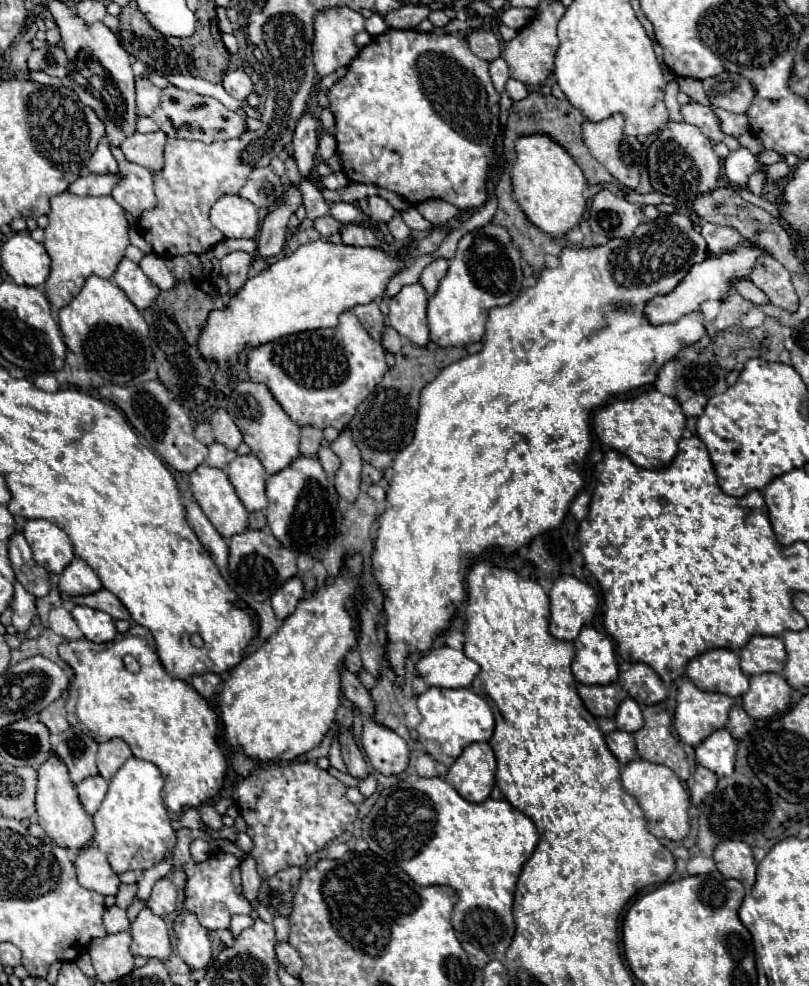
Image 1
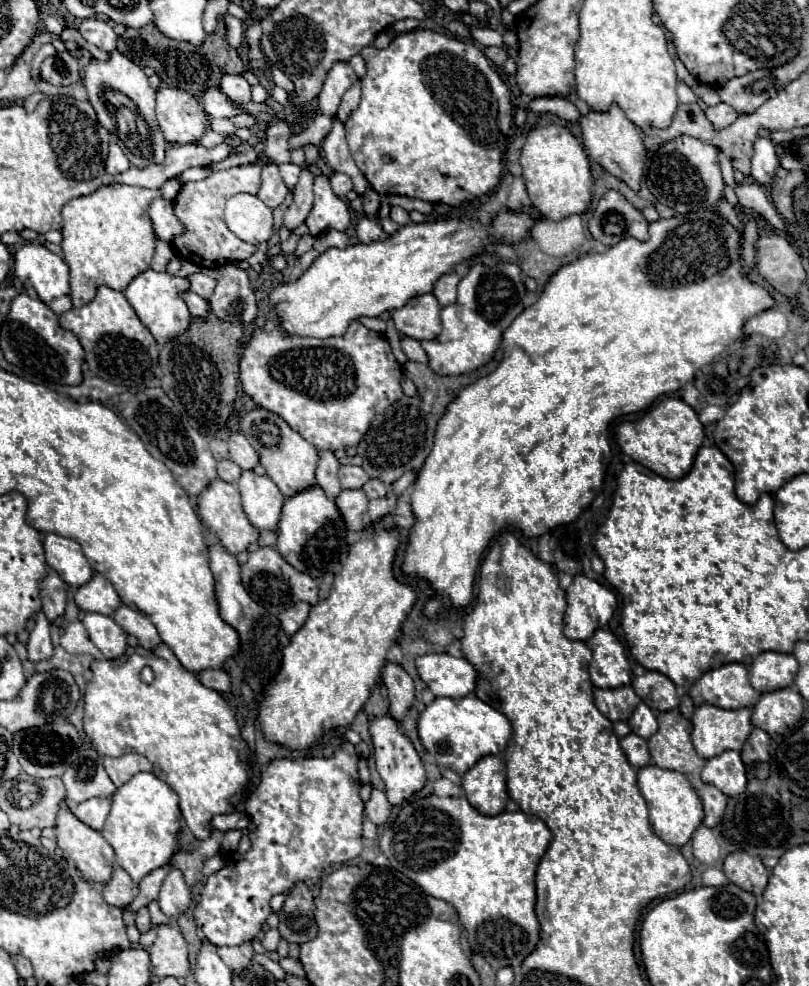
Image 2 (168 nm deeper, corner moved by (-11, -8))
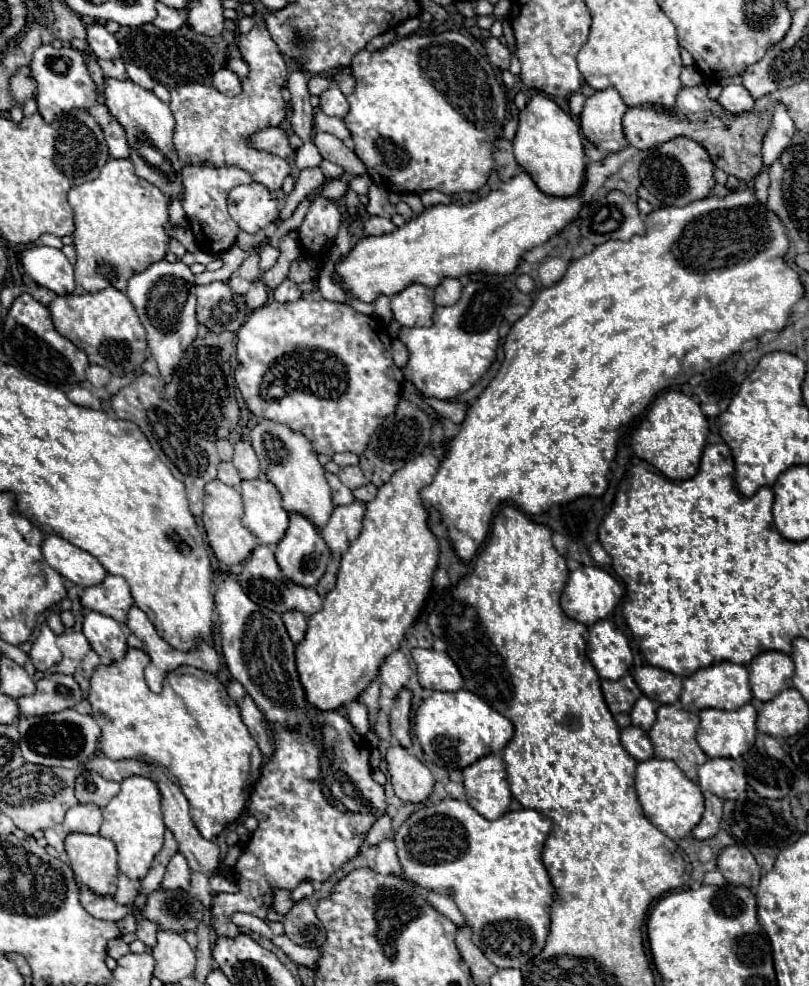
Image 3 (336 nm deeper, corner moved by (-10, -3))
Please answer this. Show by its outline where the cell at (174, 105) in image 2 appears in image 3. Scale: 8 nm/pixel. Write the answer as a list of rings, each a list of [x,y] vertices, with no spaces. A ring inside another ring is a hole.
[[[257,23],[249,33],[239,35],[239,51],[243,61],[249,65],[249,77],[243,79],[241,95],[227,97],[211,85],[201,83],[181,85],[169,91],[169,109],[175,117],[173,145],[181,163],[213,161],[217,165],[235,165],[251,173],[253,181],[265,185],[271,193],[277,193],[283,185],[283,179],[291,171],[289,163],[277,155],[247,147],[245,139],[255,131],[277,127],[285,119],[285,101],[281,97],[281,89],[283,81],[287,79],[287,65],[263,23]]]

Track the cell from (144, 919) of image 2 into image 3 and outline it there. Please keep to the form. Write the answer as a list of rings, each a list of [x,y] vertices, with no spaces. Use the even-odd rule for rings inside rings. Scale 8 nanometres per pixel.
[[[135,915],[135,919],[137,919],[137,939],[139,941],[143,941],[147,947],[153,947],[155,945],[155,933],[157,933],[157,923],[153,923],[153,921],[149,921],[149,919],[145,919],[143,915]]]

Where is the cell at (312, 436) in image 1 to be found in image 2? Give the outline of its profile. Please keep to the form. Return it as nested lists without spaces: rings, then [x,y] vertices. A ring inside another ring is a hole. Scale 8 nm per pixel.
[[[320,452],[320,462],[316,468],[316,478],[318,478],[318,486],[328,494],[328,498],[336,500],[336,496],[340,494],[342,486],[338,480],[338,460],[332,452]]]

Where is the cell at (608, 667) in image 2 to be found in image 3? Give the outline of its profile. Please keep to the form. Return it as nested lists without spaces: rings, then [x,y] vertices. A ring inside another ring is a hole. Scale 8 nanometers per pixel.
[[[607,619],[589,627],[589,659],[607,681],[621,679],[633,665],[627,637]]]

